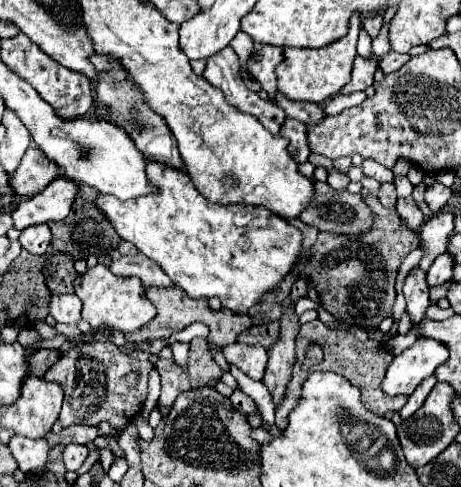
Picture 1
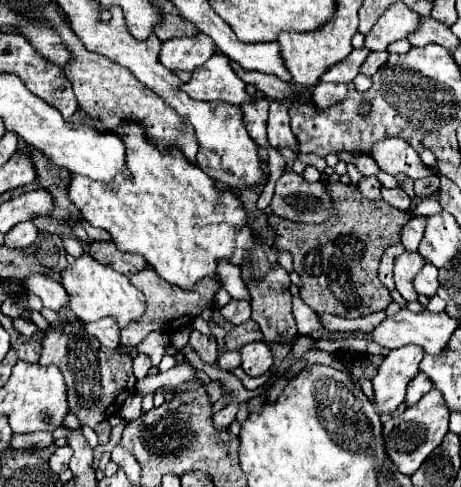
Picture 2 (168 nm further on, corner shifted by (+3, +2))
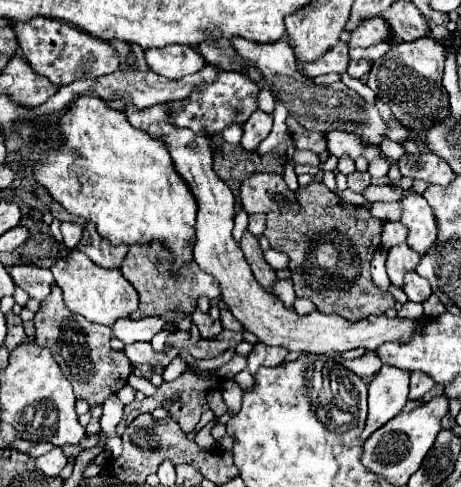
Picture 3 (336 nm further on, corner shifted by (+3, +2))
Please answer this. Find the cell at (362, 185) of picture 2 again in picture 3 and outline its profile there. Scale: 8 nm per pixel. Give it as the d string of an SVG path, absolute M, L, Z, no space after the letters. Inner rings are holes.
M352 173L352 175L348 175L348 187L354 191L354 193L362 193L368 185L370 185L370 181L372 181L372 177L370 177L370 173Z

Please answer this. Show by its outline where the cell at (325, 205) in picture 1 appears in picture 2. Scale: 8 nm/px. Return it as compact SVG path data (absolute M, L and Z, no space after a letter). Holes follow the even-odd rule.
M294 171L282 173L276 181L270 209L274 215L298 223L326 221L326 217L334 211L330 209L330 197L326 197L324 183L308 183Z

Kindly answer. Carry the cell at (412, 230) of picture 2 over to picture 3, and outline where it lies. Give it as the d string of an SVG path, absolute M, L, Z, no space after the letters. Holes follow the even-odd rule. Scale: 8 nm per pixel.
M386 223L382 231L382 245L390 249L400 243L406 243L406 237L408 237L408 229L402 223Z

